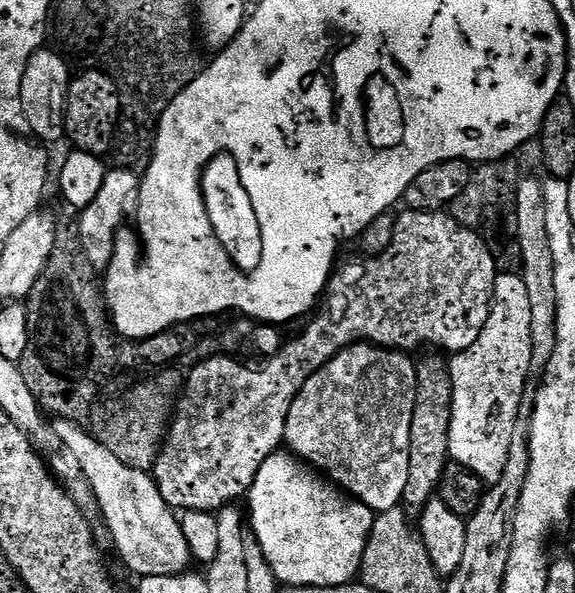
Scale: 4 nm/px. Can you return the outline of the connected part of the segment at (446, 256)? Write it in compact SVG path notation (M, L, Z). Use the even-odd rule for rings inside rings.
M408 209L407 214L400 213L395 219L395 235L393 244L384 254L378 256L367 256L362 260L364 262L351 262L343 271L332 273L325 291L325 297L322 299L321 306L359 306L359 344L370 344L372 346L381 346L389 350L401 350L412 352L418 346L436 346L436 351L446 352L454 356L463 350L468 350L481 336L485 324L489 320L491 304L495 297L495 279L497 269L495 270L495 258L491 255L489 247L483 243L484 235L476 232L470 225L462 226L455 218L450 218L447 212L432 212L429 210L412 210Z

